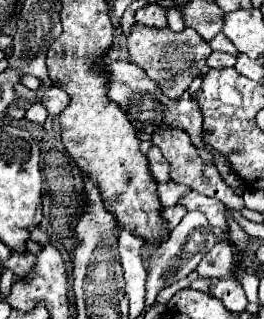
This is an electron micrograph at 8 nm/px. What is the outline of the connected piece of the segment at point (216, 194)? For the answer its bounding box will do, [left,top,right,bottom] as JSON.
[152,126,244,210]

